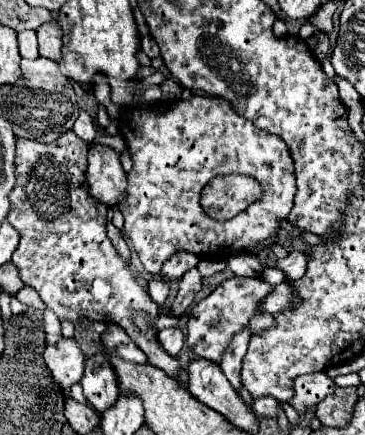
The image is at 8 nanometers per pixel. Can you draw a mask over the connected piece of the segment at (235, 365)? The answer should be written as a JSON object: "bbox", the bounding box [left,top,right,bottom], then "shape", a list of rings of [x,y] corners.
{"bbox":[221,328,251,390],"shape":[[[249,328],[241,330],[233,342],[229,344],[225,356],[223,356],[223,362],[221,362],[221,370],[225,374],[225,378],[231,382],[231,386],[235,390],[239,390],[243,384],[241,384],[241,360],[247,352],[247,346],[249,346],[249,338],[251,338],[251,332]]]}

